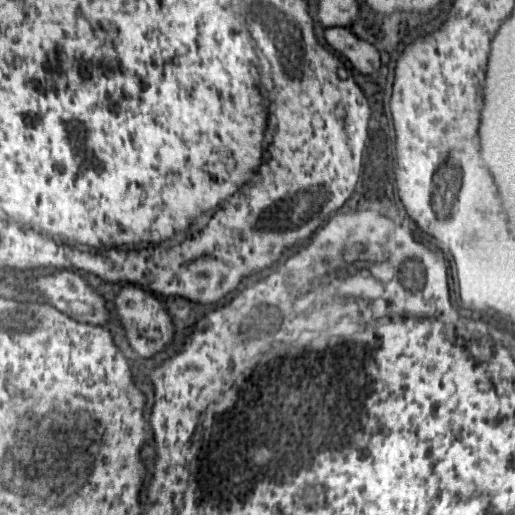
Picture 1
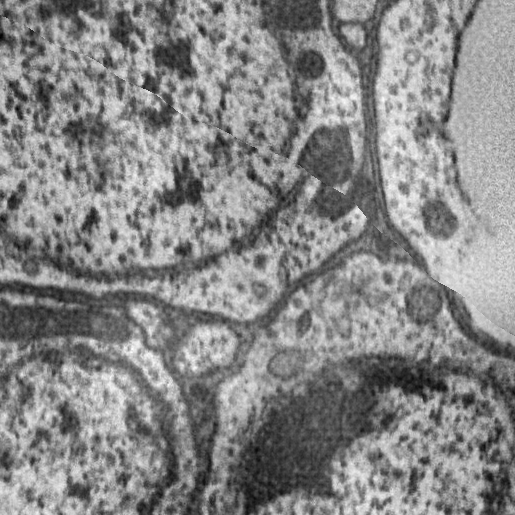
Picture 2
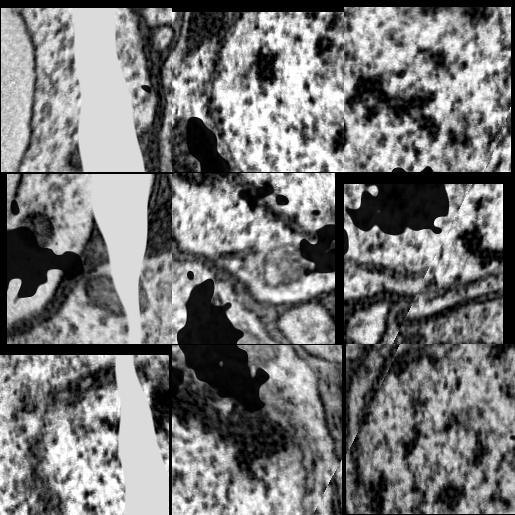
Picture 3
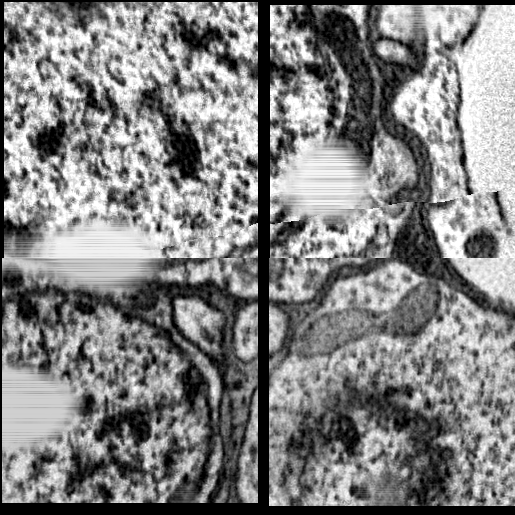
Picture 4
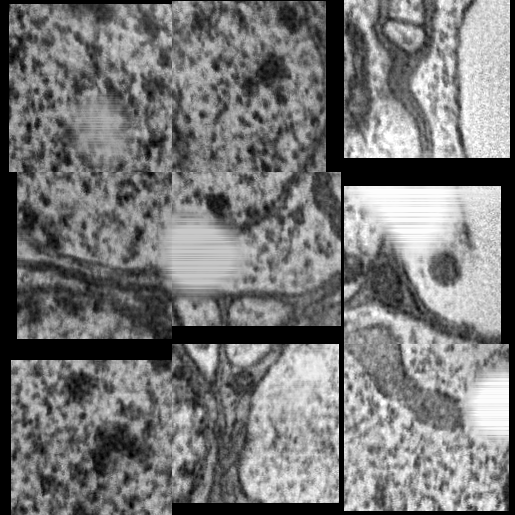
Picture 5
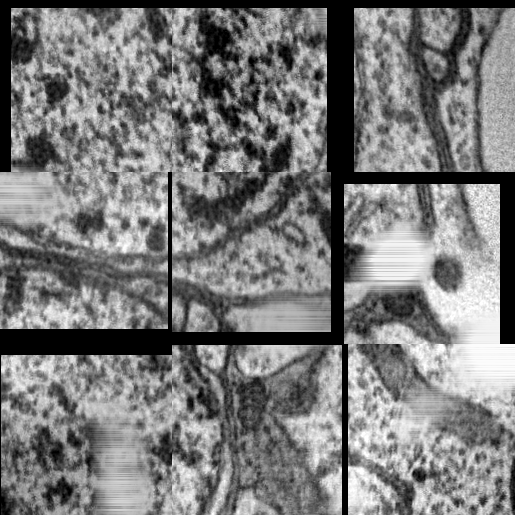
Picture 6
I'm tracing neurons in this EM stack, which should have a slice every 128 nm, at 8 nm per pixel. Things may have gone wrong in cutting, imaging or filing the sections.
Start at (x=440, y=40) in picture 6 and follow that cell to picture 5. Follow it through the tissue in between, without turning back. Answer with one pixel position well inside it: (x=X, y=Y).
(x=405, y=3)

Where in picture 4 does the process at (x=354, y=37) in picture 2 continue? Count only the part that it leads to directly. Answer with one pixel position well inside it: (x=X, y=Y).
(x=392, y=52)

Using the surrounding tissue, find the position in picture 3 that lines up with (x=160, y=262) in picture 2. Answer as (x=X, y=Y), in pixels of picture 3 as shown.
(x=385, y=253)

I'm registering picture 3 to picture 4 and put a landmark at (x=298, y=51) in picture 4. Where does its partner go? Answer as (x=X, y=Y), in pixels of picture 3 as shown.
(x=232, y=43)

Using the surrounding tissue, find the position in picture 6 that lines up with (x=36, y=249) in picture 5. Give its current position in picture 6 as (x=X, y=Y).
(x=16, y=239)

